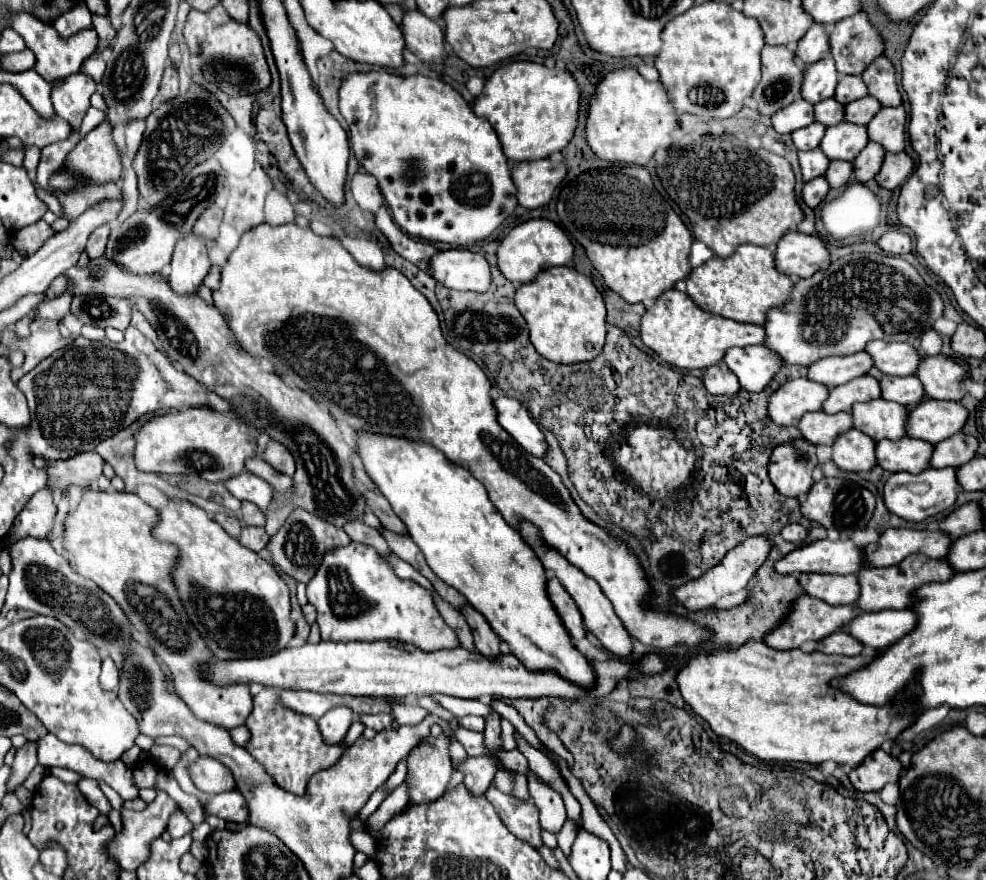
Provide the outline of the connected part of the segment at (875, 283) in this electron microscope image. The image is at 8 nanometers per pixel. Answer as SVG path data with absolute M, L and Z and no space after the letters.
M849 253L837 261L831 261L827 269L821 269L817 271L815 275L807 277L807 279L799 279L795 285L793 285L793 291L791 291L791 299L785 303L785 305L779 305L779 307L771 307L767 311L767 317L765 317L765 341L763 345L777 353L781 357L783 363L789 363L789 365L803 365L803 367L809 367L813 365L815 361L823 359L823 357L829 357L829 355L853 355L853 353L859 353L865 349L867 341L873 341L873 339L883 339L883 341L905 341L905 343L917 343L917 339L921 337L921 333L925 333L939 317L943 315L943 301L941 297L937 295L935 289L927 287L925 281L919 277L919 273L903 259L899 257L891 257L891 255L885 255L885 253Z

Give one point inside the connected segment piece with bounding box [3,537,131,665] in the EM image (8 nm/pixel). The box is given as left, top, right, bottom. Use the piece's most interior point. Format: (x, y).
(41, 580)

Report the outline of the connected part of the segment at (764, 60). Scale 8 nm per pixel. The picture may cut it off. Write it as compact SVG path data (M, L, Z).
M765 47L761 51L761 81L753 91L753 99L757 101L757 111L761 115L773 115L779 109L787 107L799 97L799 85L803 77L803 69L795 63L795 55L787 47Z

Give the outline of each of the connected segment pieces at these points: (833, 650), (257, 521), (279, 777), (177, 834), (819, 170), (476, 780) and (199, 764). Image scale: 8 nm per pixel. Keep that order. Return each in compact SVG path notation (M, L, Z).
M835 631L829 637L825 637L823 641L819 641L819 651L827 653L827 655L853 657L853 655L859 655L861 649L863 649L863 645L845 631Z
M243 501L241 513L243 513L241 517L247 525L265 525L265 515L263 515L263 511L259 511L259 507L255 503Z
M271 689L261 691L253 699L253 711L247 717L245 727L251 733L251 739L245 745L249 755L265 767L275 785L289 793L303 793L303 789L307 787L307 779L313 773L331 767L343 755L341 745L329 747L323 743L319 727L311 717L299 715L279 705L279 697Z
M179 809L171 815L167 828L172 838L180 838L193 830L193 824L185 813Z
M813 149L813 151L807 151L807 153L799 153L799 167L801 167L801 175L803 175L803 181L811 181L815 177L821 177L827 167L829 167L829 161L827 157L821 153L821 149Z
M467 757L459 767L465 773L465 787L471 795L479 797L487 791L493 775L499 771L497 757Z
M199 755L197 761L193 761L189 765L189 777L197 789L201 789L209 795L233 791L233 787L235 787L235 779L233 779L233 773L229 771L229 767L225 767L223 763L215 761L213 757L207 757L207 755Z

